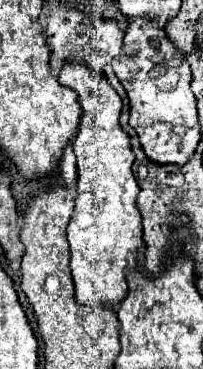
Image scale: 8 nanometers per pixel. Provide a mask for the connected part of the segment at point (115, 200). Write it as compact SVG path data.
M66 61L58 81L78 93L82 117L74 139L78 161L78 195L72 219L68 223L70 269L76 285L76 301L84 305L116 305L128 291L126 267L136 259L142 245L142 223L136 207L138 183L132 173L134 153L130 139L120 127L122 99L86 63Z

